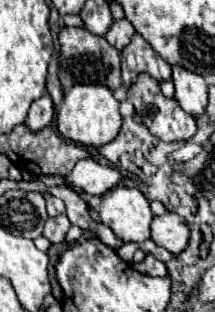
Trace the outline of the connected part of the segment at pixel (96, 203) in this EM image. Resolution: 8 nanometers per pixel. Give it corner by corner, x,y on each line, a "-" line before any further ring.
117,186
103,196
85,194
83,198
99,212
101,222
109,226
119,240
141,244
151,238
149,226
153,212
141,190

